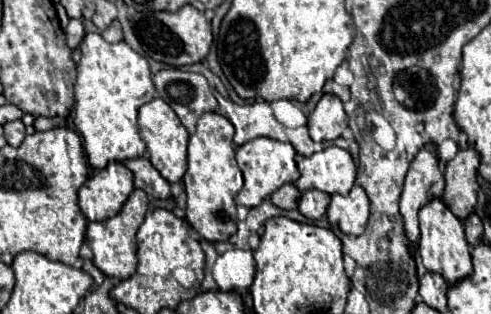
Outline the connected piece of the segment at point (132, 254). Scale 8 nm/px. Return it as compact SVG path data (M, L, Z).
M135 188L133 194L123 204L123 208L119 210L119 214L115 214L109 220L103 220L103 222L89 222L89 226L87 226L87 244L93 250L93 264L105 276L113 276L113 278L119 278L119 280L133 276L133 272L137 268L135 234L137 234L139 226L145 220L147 208L149 208L147 194L143 190L139 190L139 188Z

